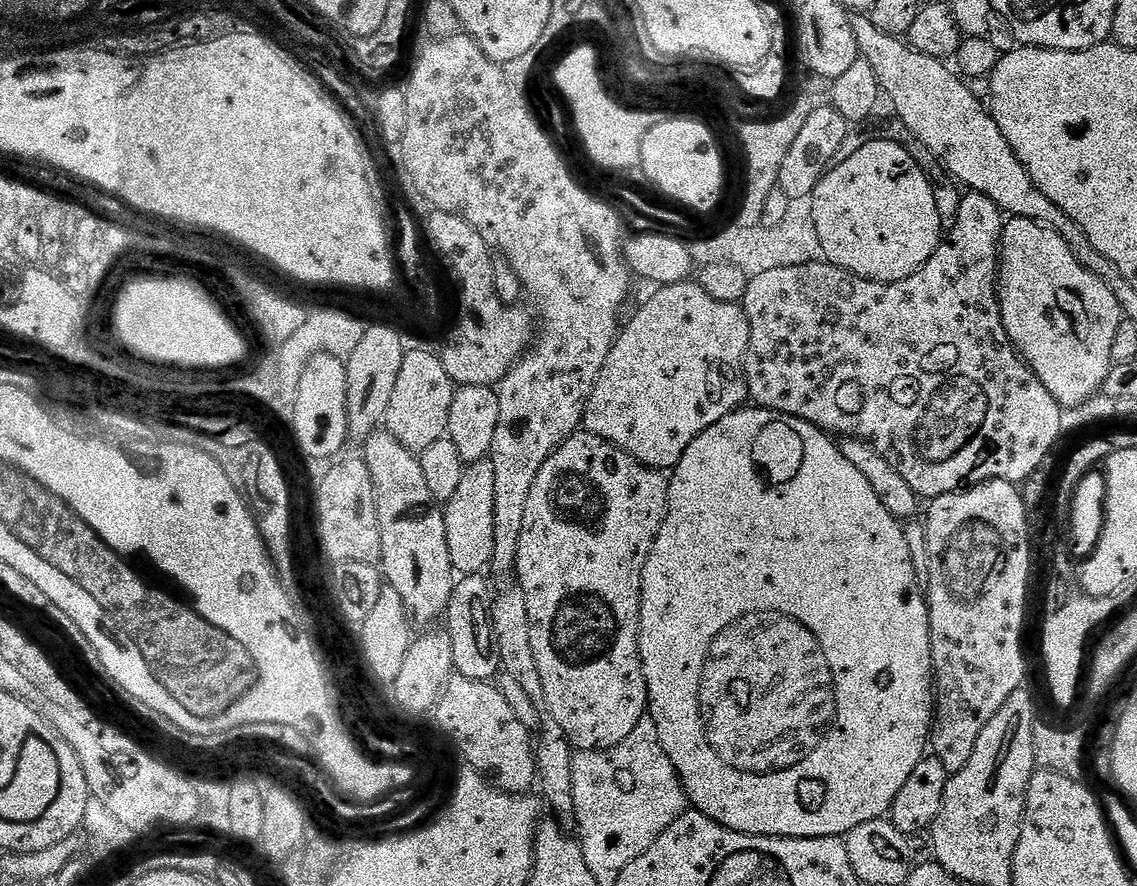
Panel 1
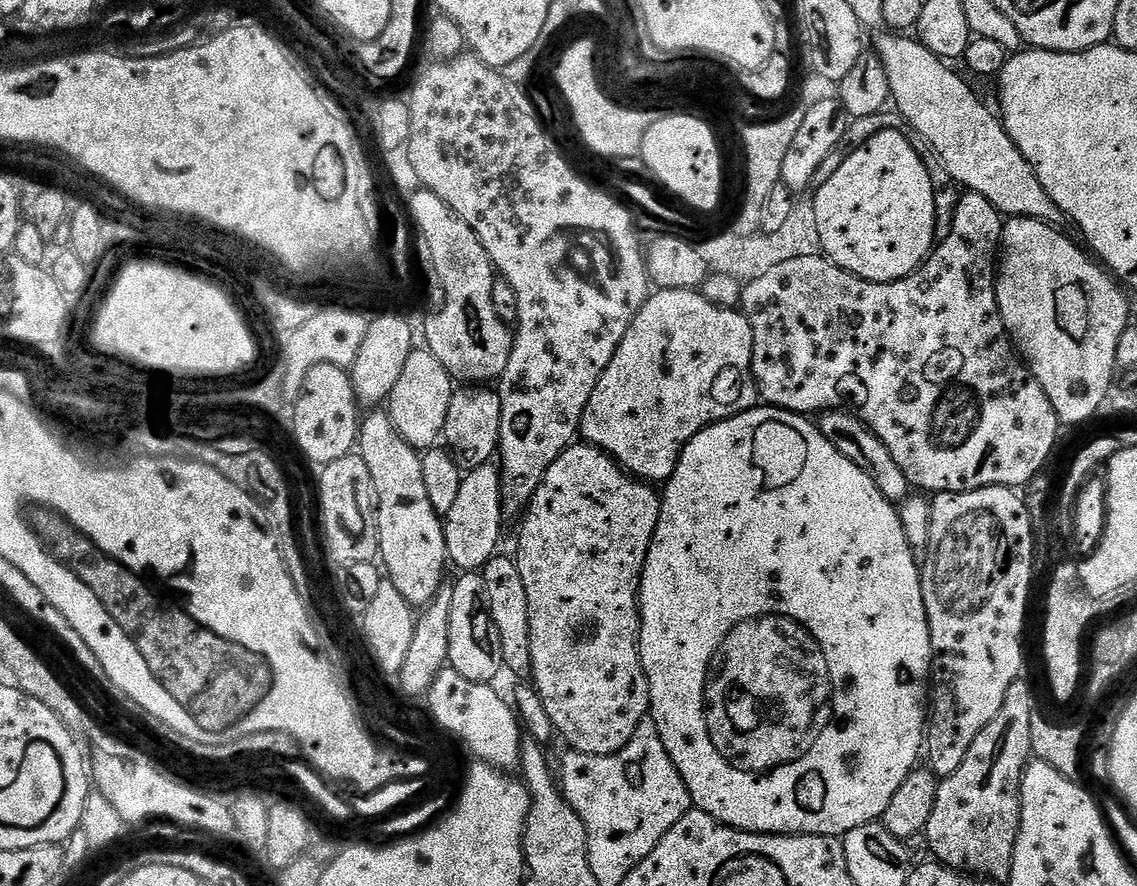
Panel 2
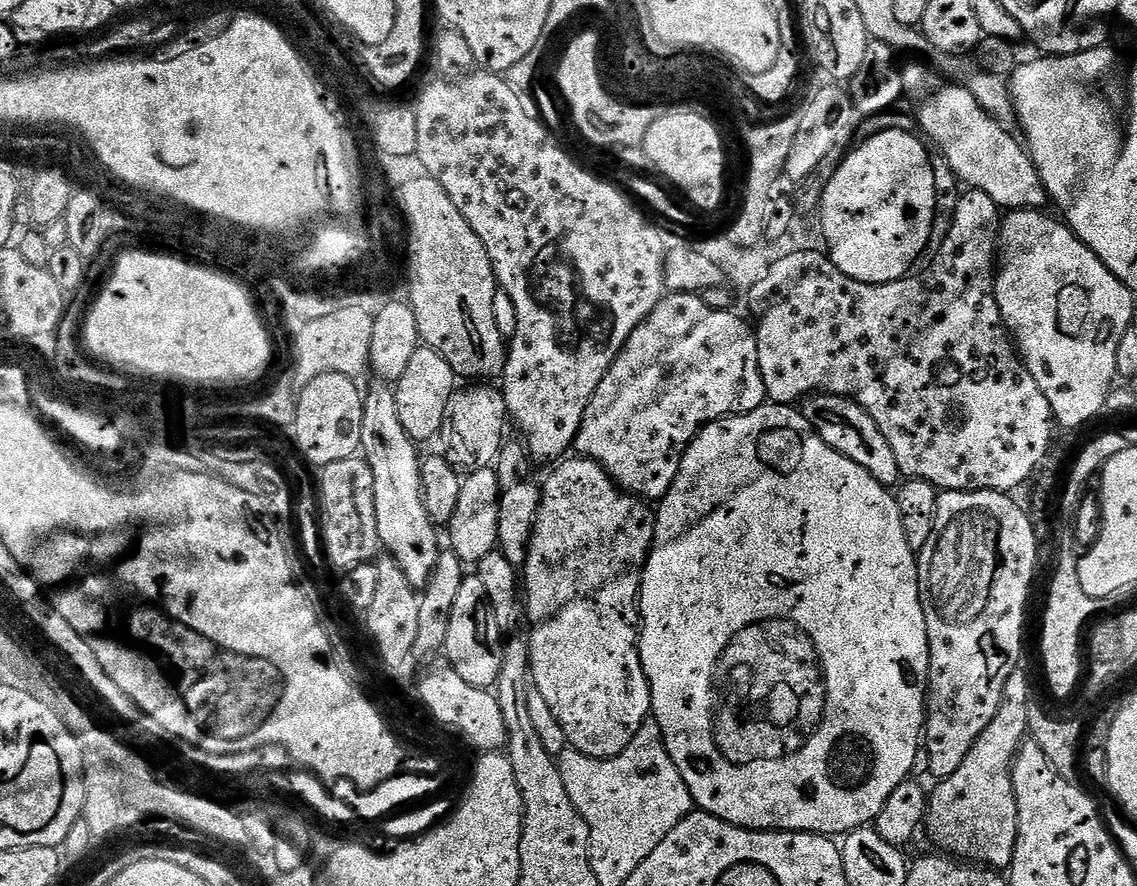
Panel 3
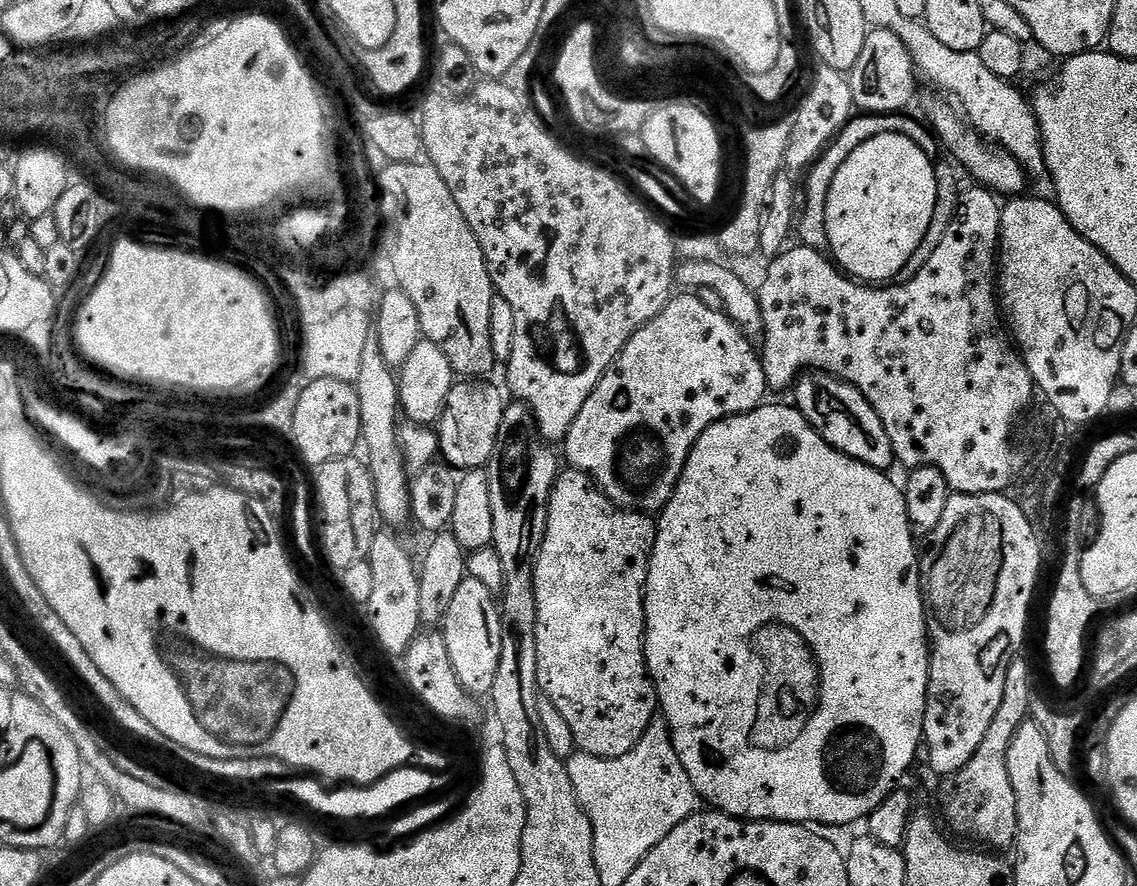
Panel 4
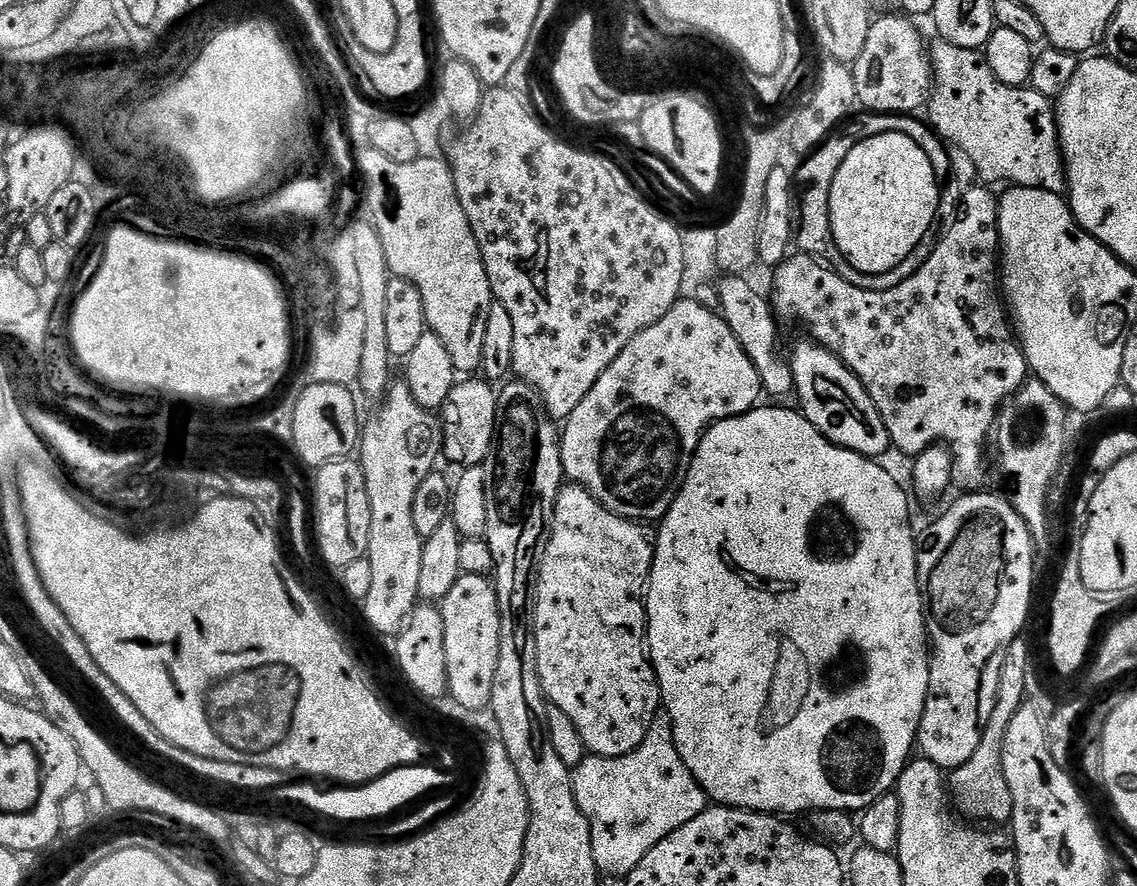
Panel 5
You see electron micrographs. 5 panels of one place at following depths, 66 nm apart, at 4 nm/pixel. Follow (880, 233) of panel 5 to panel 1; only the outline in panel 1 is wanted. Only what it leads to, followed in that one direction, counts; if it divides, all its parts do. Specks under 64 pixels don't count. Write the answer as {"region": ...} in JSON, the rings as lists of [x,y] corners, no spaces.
{"region":[[[872,138],[861,143],[860,148],[846,158],[846,162],[828,169],[811,199],[823,259],[855,276],[879,284],[902,282],[913,276],[940,246],[942,221],[934,207],[934,186],[918,162],[914,162],[909,152],[893,140]]]}

